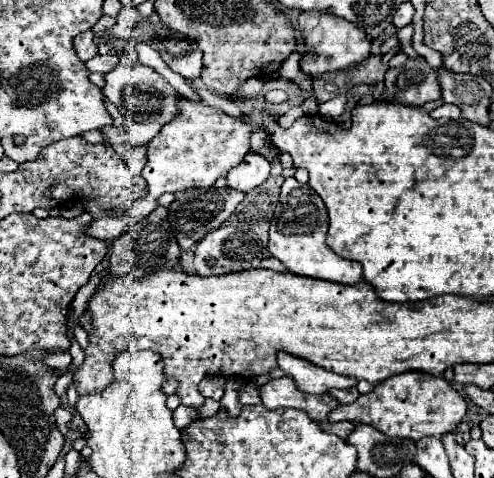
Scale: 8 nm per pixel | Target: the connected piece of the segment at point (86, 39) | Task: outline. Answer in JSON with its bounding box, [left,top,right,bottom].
[73,31,97,61]

